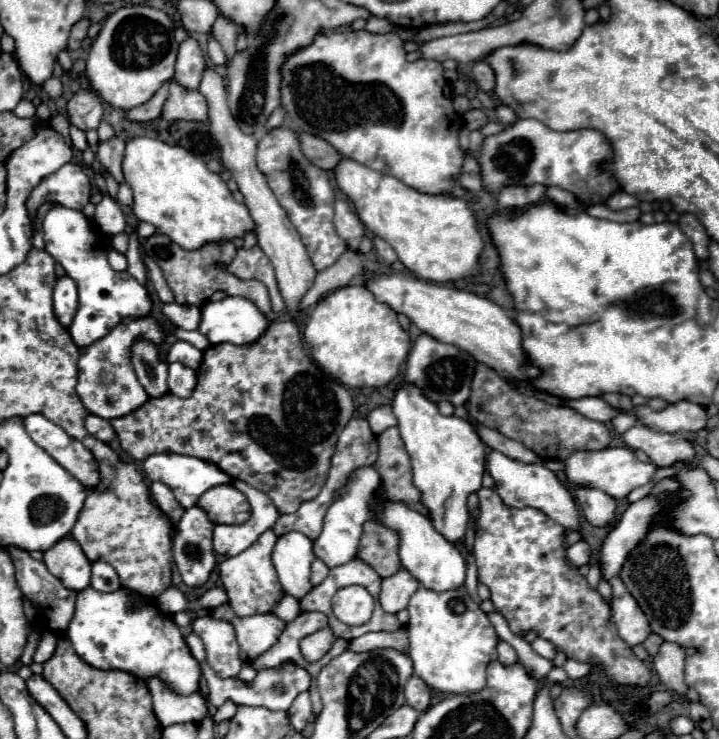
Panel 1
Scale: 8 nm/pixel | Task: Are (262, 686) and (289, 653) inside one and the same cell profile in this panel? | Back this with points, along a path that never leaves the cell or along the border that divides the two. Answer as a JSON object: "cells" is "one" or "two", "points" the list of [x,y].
{"cells":"two","points":[[258,672],[265,669],[278,669],[285,663],[300,665],[311,676],[310,692]]}

